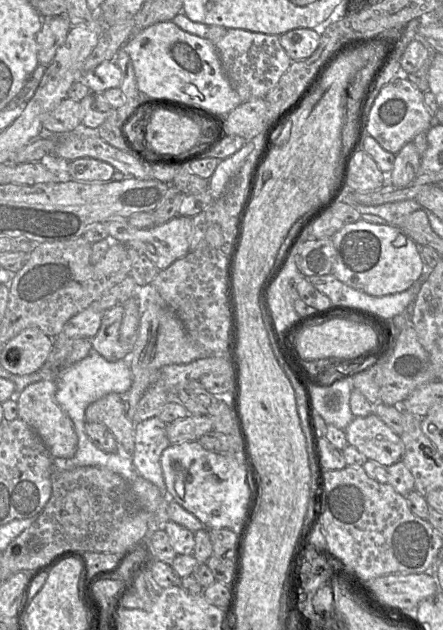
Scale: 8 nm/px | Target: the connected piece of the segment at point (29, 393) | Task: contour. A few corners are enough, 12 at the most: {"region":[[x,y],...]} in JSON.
{"region":[[54,380],[28,385],[18,417],[53,458],[72,458],[78,437]]}

